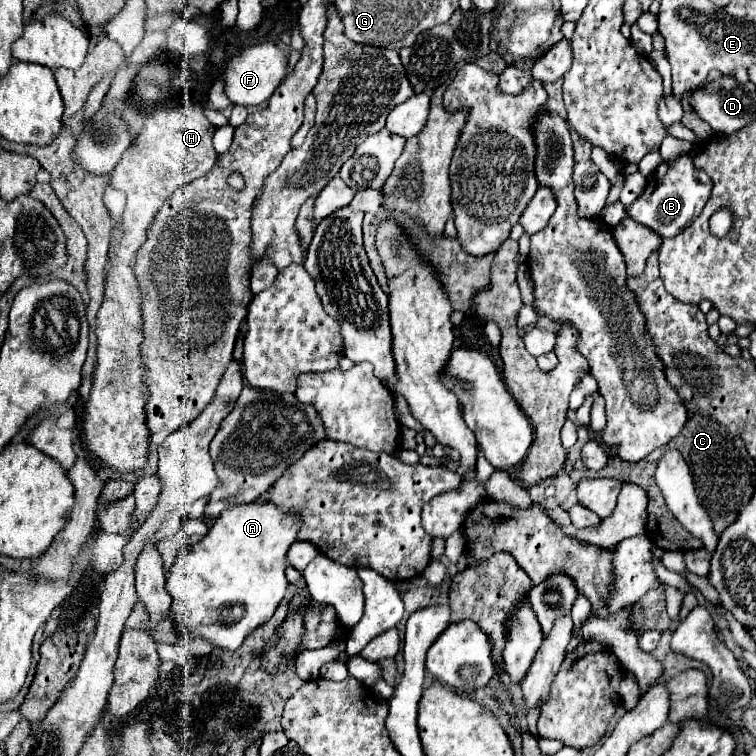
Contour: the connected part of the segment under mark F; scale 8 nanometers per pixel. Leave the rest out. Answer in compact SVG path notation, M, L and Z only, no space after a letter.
M272 42L250 46L242 50L238 56L234 56L226 66L226 72L224 72L226 96L230 98L232 104L260 106L274 94L274 90L280 86L286 74L288 74L288 56L280 46Z

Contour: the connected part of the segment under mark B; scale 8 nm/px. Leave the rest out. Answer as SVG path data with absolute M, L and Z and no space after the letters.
M688 154L678 156L676 160L662 162L648 178L646 178L646 188L640 198L636 198L634 204L626 208L626 214L634 218L636 222L648 226L662 238L672 238L678 236L704 208L712 192L712 180L706 172L696 170L694 162Z

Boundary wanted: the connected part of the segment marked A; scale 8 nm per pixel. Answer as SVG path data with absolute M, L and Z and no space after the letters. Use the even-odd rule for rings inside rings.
M256 500L254 504L234 504L226 512L222 512L200 542L188 546L184 554L180 552L176 556L166 578L166 590L172 596L170 610L174 614L178 634L188 640L204 638L206 642L222 650L238 650L252 630L266 624L274 616L278 604L284 598L288 586L284 576L284 570L288 566L286 548L290 548L290 544L294 542L296 532L298 518L264 500ZM236 606L242 608L240 614L234 614Z

